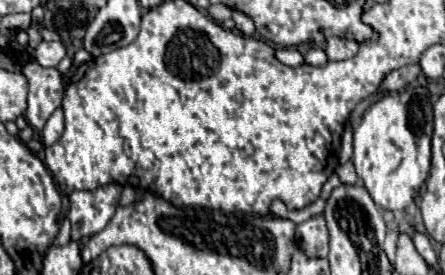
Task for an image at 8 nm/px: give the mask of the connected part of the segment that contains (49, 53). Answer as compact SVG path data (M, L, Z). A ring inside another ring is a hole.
M40 42L36 48L36 60L44 68L56 68L60 60L66 56L66 48L62 42Z

